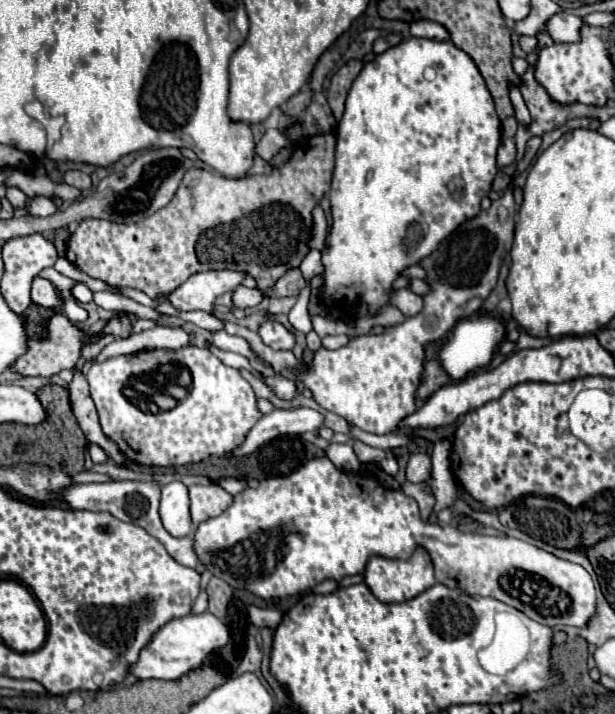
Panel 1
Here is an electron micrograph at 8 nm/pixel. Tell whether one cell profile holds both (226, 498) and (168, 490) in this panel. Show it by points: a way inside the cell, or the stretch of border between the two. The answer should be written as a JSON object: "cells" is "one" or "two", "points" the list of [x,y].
{"cells":"two","points":[[189,489],[189,498],[191,501],[190,513],[194,527]]}

